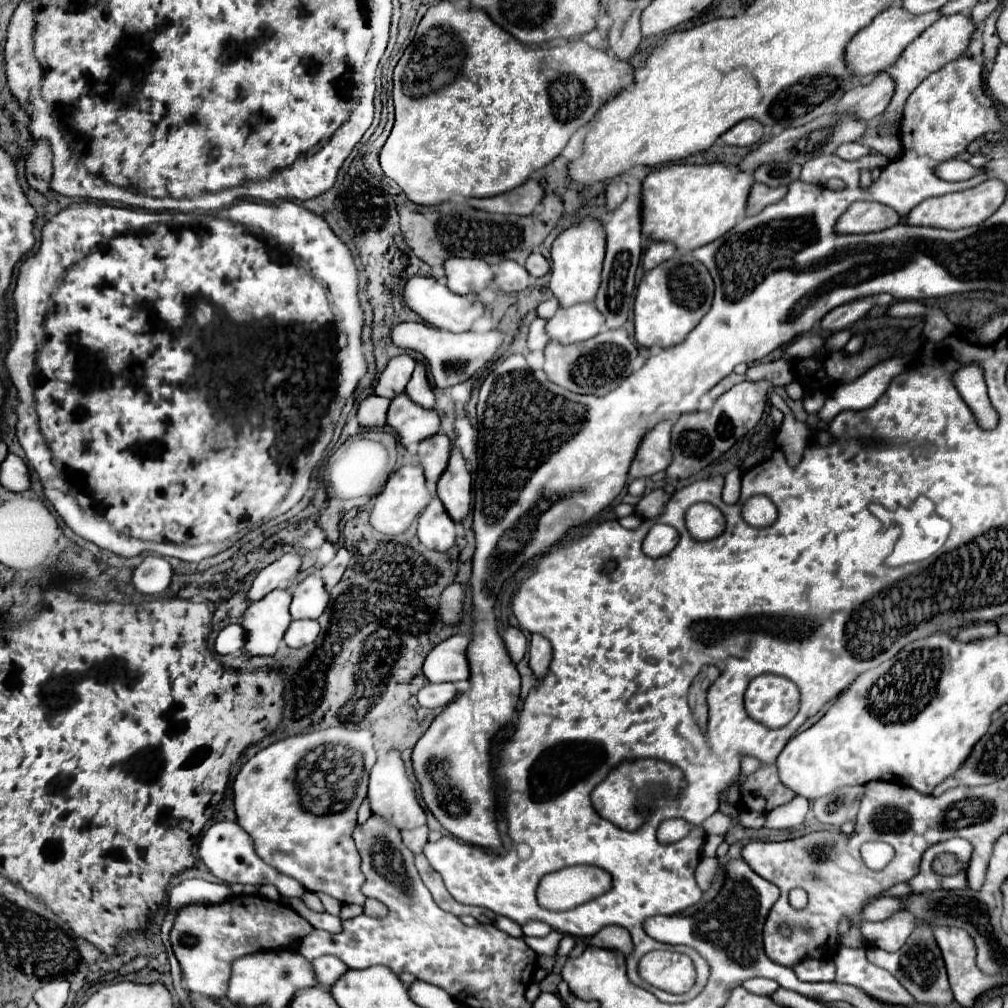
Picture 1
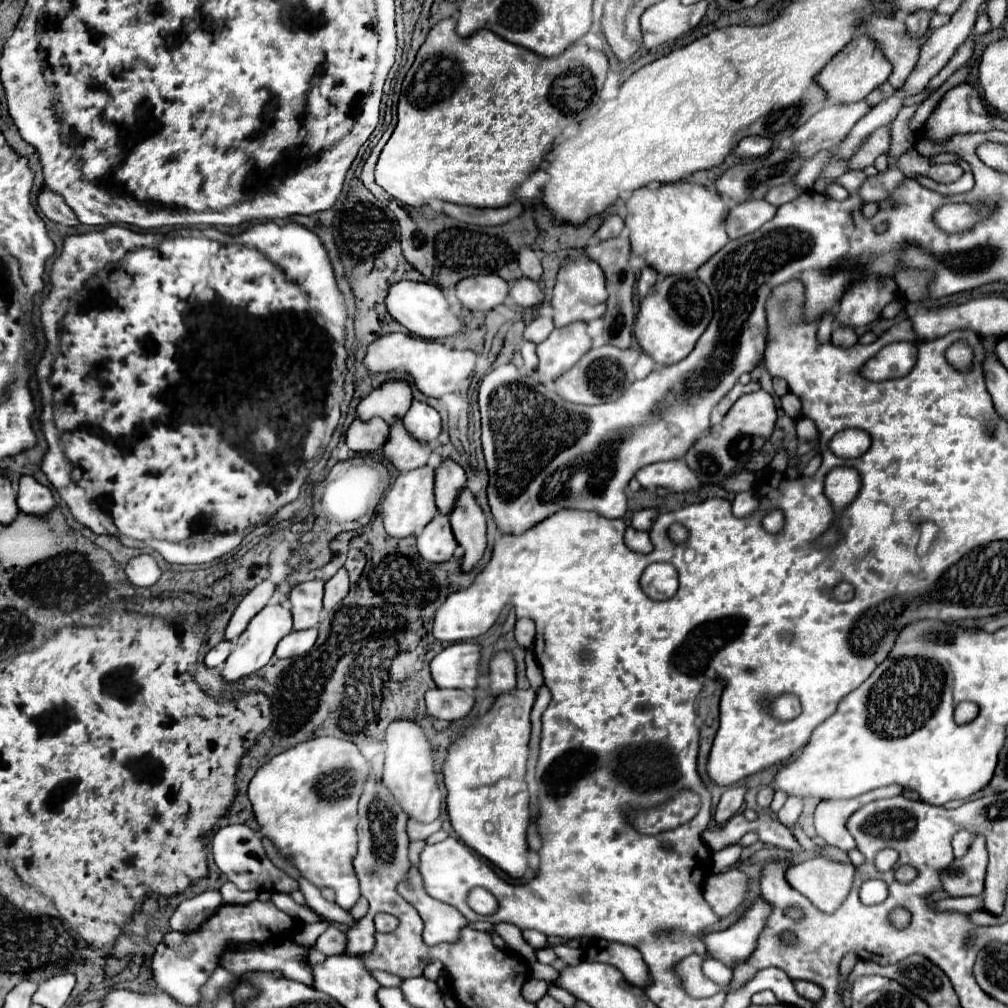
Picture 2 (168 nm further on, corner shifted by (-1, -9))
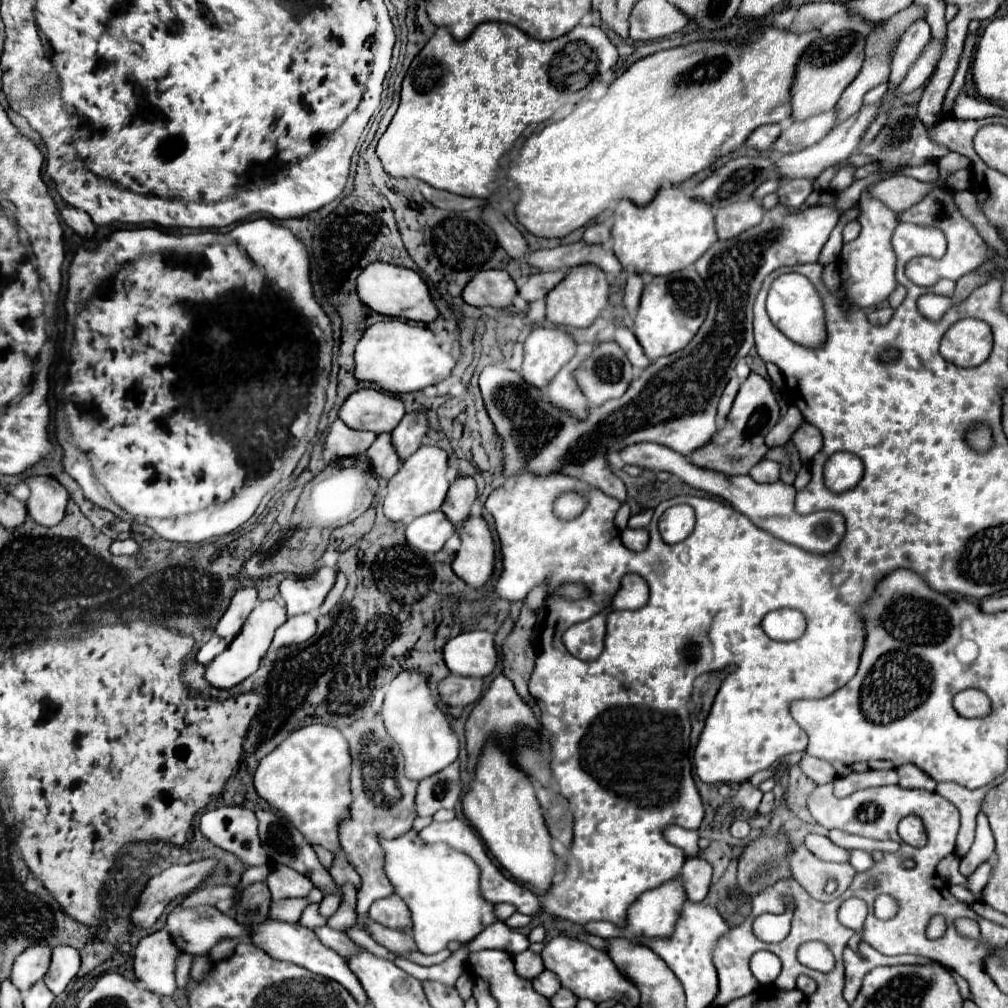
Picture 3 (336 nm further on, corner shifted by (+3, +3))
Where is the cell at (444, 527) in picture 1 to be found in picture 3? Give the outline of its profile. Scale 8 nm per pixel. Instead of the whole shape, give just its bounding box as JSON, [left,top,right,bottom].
[405,511,455,553]

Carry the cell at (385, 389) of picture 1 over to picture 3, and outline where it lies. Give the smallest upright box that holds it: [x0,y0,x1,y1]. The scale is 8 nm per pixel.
[339,387,405,435]

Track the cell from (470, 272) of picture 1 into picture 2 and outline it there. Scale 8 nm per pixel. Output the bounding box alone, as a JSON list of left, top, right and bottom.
[457,275,509,311]

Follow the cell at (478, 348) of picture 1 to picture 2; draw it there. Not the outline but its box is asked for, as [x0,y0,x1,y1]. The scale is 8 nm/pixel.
[363,333,475,397]

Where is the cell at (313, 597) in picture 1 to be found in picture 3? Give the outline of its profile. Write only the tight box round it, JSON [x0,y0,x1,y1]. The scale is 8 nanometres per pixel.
[279,567,335,615]

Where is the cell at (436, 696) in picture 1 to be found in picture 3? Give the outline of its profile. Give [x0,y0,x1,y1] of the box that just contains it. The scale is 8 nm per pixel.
[437,675,483,707]

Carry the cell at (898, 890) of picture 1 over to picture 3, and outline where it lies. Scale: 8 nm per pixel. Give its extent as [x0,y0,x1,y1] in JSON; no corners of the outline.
[948,885,982,904]

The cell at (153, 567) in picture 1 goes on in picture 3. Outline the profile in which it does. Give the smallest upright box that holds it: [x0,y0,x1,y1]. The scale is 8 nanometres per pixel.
[111,539,141,557]

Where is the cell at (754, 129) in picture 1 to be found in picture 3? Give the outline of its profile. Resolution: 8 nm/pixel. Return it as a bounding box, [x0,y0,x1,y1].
[745,125,781,151]

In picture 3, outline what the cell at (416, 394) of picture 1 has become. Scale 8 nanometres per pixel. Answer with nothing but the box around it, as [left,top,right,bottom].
[393,411,429,459]

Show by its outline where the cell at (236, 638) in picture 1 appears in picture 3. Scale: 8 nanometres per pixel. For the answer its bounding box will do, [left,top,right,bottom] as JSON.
[197,635,229,665]

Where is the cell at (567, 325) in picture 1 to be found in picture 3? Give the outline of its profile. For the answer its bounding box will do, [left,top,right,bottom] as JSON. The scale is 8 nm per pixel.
[523,327,575,387]

